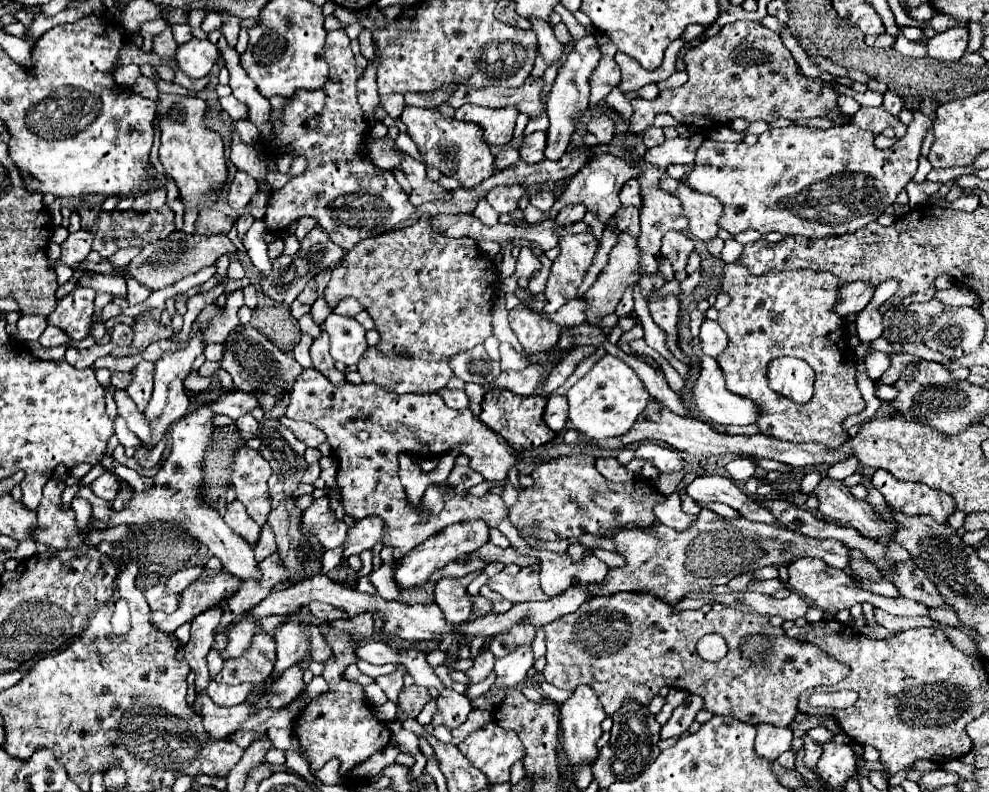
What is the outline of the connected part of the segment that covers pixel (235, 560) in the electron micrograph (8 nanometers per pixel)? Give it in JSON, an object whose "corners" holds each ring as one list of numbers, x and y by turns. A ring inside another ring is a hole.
{"corners":[[204,404,198,410,186,414,180,422,176,422,176,426,172,426,172,430,170,430,170,438,172,438,170,456,164,460,162,468,158,470,158,474,154,478,140,476,136,470,130,470,130,468,126,468,114,460,112,462,114,472,118,474,118,478,130,482,130,486,134,488,134,496,128,502,126,510,122,510,122,512,114,510,112,512,110,522,94,520,92,524,98,528,108,528,108,526,116,526,116,524,142,526,142,524,150,524,156,520,168,522,174,528,178,528,180,532,186,532,192,538,196,538,198,542,206,544,210,548,210,552,216,558,220,558,222,570,228,570,228,574,234,574,242,582,246,582,250,578,258,582,260,580,260,568,258,568,258,562,254,558,252,546,248,542,244,542,244,538,240,538,238,534,232,534,232,530,220,518,220,514,214,512,210,506,206,506,200,500,202,458,204,458,204,450,206,450,210,436,212,436,212,416,214,416,214,412]]}

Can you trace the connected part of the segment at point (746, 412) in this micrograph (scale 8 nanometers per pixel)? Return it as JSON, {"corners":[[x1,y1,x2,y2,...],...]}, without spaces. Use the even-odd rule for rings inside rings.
{"corners":[[700,338,692,340,692,350,700,358,700,372,698,372,694,390,690,392,690,406,694,406,694,410,702,418,706,418,710,422,716,422,716,424,740,424,740,426,746,426,746,424,756,422,758,408,754,406,754,402,748,400,748,398,736,396,736,394,732,394,732,392,726,390,726,384,724,384,724,378,722,378,722,370,720,370,718,362,714,358,710,358,708,354,704,354]]}

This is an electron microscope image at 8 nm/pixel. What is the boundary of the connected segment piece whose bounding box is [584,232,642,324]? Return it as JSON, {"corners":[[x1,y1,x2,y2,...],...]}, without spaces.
{"corners":[[620,234,618,244,610,252,608,266,600,272,594,286,584,294,590,304,586,316,594,324,600,316,614,312,624,290,640,280,640,248,638,240,630,234]]}

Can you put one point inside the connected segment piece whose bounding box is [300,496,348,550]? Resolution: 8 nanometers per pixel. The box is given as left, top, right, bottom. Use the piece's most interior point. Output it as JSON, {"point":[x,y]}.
{"point":[318,520]}

